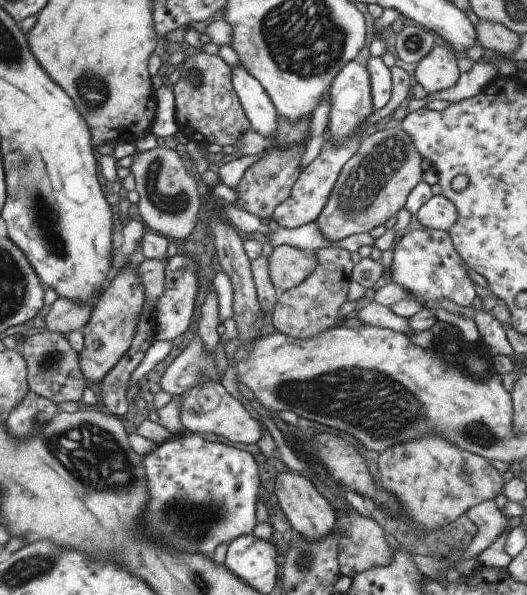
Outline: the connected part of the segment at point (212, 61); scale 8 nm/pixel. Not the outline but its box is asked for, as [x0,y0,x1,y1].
[171,52,250,145]

